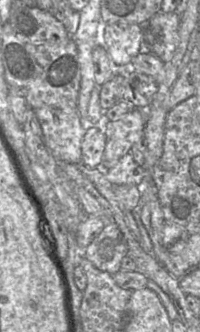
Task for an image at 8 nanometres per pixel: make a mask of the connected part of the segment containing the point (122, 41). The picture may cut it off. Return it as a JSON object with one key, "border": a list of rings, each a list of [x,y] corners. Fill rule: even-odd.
{"border":[[[137,24],[102,25],[102,40],[115,66],[124,66],[143,49],[143,27]]]}

